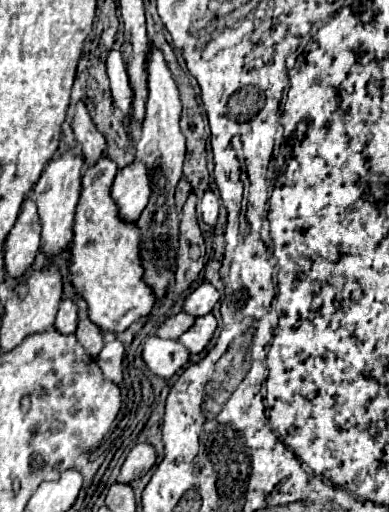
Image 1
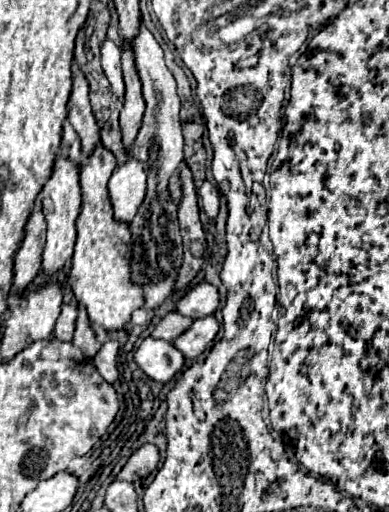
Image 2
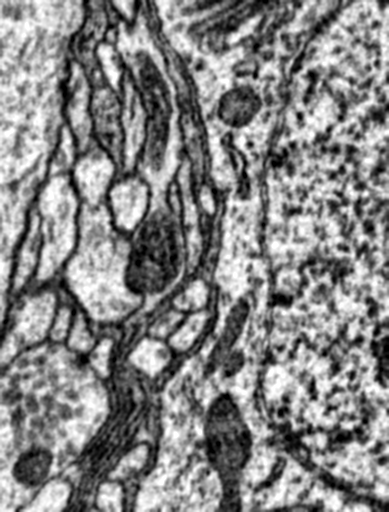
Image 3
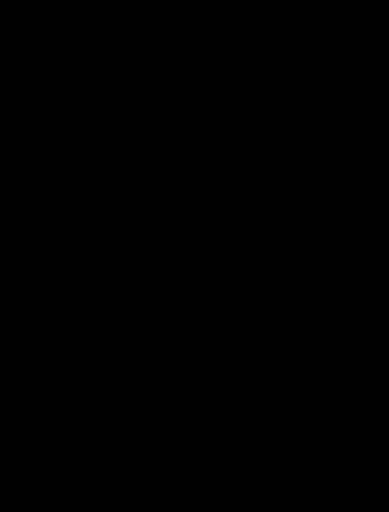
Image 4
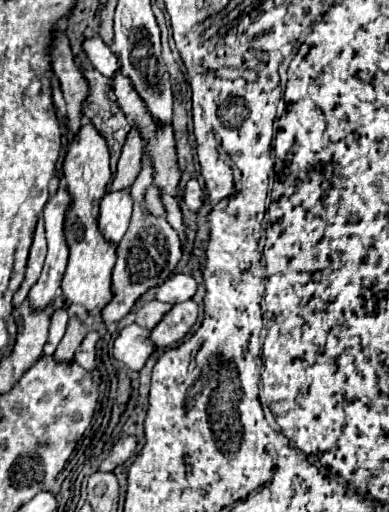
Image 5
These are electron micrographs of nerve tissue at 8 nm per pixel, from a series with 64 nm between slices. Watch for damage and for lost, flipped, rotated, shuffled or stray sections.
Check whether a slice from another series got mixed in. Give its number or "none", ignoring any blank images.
none

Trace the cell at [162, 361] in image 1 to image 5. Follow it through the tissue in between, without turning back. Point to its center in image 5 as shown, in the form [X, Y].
[133, 346]

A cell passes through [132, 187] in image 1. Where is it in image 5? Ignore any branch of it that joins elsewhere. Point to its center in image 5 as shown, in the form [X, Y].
[115, 208]

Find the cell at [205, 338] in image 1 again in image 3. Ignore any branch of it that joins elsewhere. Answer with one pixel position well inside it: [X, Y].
[187, 333]

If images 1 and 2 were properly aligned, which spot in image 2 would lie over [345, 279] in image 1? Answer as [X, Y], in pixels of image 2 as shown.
[342, 272]

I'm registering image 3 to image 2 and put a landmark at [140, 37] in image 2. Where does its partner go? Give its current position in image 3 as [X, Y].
[142, 43]

